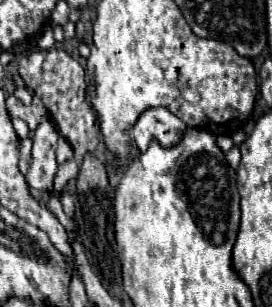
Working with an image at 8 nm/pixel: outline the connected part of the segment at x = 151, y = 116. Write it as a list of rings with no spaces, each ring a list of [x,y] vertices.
[[[148,108],[140,114],[136,124],[128,130],[132,146],[144,152],[152,138],[162,146],[174,146],[186,130],[186,124],[166,108]]]

